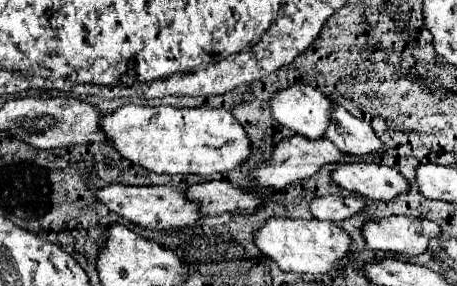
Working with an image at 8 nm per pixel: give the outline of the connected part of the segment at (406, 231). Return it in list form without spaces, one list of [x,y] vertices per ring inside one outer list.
[[[389,217],[381,221],[369,221],[363,227],[363,237],[371,249],[419,255],[425,253],[429,241],[441,233],[439,225],[417,217]]]

